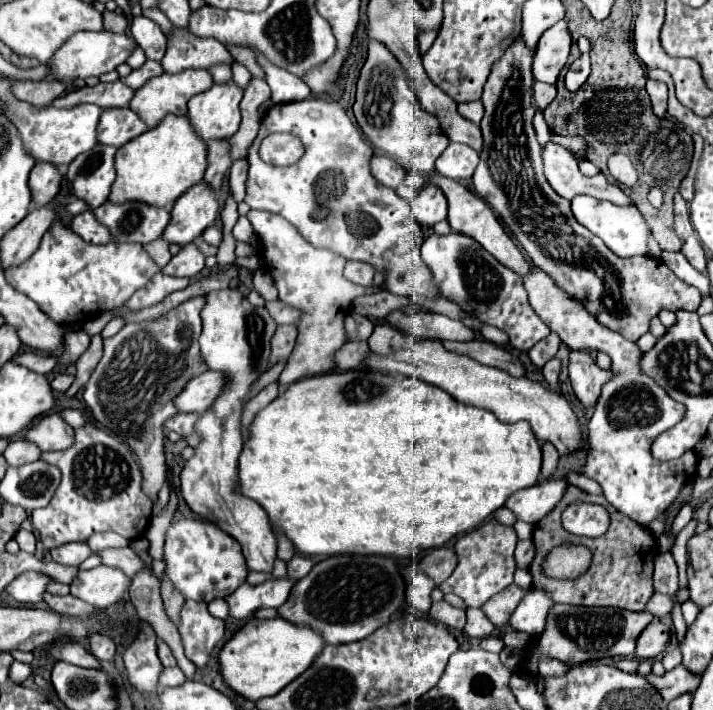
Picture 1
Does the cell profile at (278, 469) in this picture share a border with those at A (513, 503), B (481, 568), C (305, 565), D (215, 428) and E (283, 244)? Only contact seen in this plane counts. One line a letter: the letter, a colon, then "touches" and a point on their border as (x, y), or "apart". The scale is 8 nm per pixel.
A: touches (521, 489)
B: touches (470, 530)
C: touches (303, 554)
D: touches (250, 498)
E: touches (307, 377)

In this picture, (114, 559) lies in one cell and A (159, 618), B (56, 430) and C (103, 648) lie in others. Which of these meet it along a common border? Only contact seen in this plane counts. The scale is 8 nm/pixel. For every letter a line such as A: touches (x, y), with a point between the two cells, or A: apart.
A: touches (142, 564)
B: apart
C: apart

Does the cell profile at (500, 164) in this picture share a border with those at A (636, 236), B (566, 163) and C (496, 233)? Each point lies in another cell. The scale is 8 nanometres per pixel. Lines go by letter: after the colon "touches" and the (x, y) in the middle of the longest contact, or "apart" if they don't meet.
A: touches (600, 238)
B: touches (548, 180)
C: touches (503, 226)

